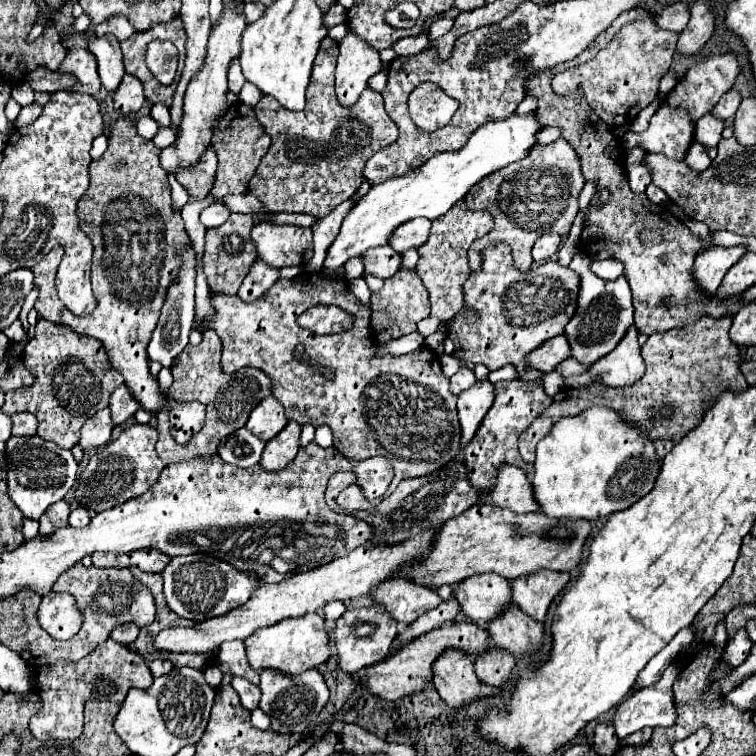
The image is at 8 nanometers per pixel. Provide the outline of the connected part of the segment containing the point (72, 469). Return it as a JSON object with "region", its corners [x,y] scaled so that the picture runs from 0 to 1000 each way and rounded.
{"region":[[[53,577],[11,579],[8,606],[11,606],[11,653],[19,661],[19,667],[29,675],[29,680],[45,688],[50,688],[66,667],[82,661],[90,653],[103,627],[103,611],[98,608],[95,598],[74,590],[71,585],[61,585]]]}

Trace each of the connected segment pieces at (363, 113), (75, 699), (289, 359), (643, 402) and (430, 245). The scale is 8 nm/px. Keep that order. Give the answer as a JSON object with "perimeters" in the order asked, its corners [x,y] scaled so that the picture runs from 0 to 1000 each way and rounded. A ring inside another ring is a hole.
{"perimeters":[[[[431,48],[405,119],[407,146],[378,146],[357,127],[347,127],[336,143],[341,161],[360,183],[360,193],[331,238],[331,254],[347,267],[352,280],[402,280],[429,288],[476,249],[487,209],[526,183],[526,169],[511,151],[505,127],[488,114],[466,143],[447,140],[442,124],[444,77],[447,58]],[[474,161],[487,169],[474,169]],[[452,164],[460,164],[460,169],[452,169]]],[[[143,844],[124,862],[103,876],[82,873],[61,881],[50,889],[50,918],[56,923],[56,939],[40,952],[40,968],[50,979],[90,979],[98,981],[108,971],[108,939],[119,926],[138,926],[161,931],[172,910],[196,910],[201,905],[201,889],[193,873],[175,857],[161,854]]],[[[397,360],[397,362],[394,362],[392,368],[386,368],[386,370],[370,368],[347,394],[341,394],[339,399],[331,399],[331,402],[320,399],[315,392],[283,392],[283,407],[286,407],[286,415],[283,415],[275,426],[262,429],[259,434],[262,434],[262,437],[280,434],[280,437],[286,437],[286,442],[288,442],[291,450],[296,452],[294,487],[296,487],[299,492],[312,492],[312,489],[317,489],[317,487],[323,487],[323,484],[339,484],[339,487],[344,487],[347,492],[352,492],[352,495],[357,497],[357,503],[360,503],[360,521],[362,521],[362,526],[368,526],[368,529],[373,532],[373,537],[376,537],[376,542],[378,542],[378,553],[381,553],[381,556],[392,556],[394,561],[413,561],[413,563],[434,561],[434,563],[439,566],[439,571],[442,571],[442,587],[444,587],[444,593],[447,593],[458,606],[468,606],[468,608],[481,608],[481,606],[492,606],[492,603],[505,603],[505,606],[511,606],[511,608],[519,614],[519,622],[521,622],[521,632],[519,632],[519,638],[516,638],[516,643],[513,643],[513,653],[526,643],[529,635],[569,627],[569,624],[585,619],[590,611],[595,611],[595,606],[601,606],[601,603],[608,598],[608,595],[606,595],[608,563],[606,563],[606,550],[603,550],[603,524],[595,521],[595,516],[593,516],[593,500],[585,497],[579,471],[574,471],[571,463],[566,463],[563,458],[558,458],[558,460],[553,460],[553,463],[548,463],[548,466],[542,466],[542,468],[532,468],[532,471],[526,471],[526,474],[521,474],[521,471],[497,474],[497,471],[495,471],[497,452],[492,450],[492,434],[489,434],[489,407],[479,405],[479,402],[471,397],[471,392],[466,389],[466,384],[463,384],[463,378],[460,378],[458,370],[437,370],[437,368],[431,368],[426,360]],[[421,402],[444,402],[444,405],[450,405],[450,407],[458,407],[458,410],[466,413],[468,421],[471,421],[468,434],[460,437],[460,439],[455,439],[455,442],[421,444],[421,442],[410,439],[410,437],[405,437],[405,434],[392,431],[392,421],[394,421],[399,413],[405,413],[407,407],[421,405]],[[394,458],[402,458],[402,468],[399,468],[399,471],[392,471],[392,460],[394,460]],[[426,487],[434,487],[442,497],[439,497],[439,500],[429,497],[429,495],[426,495]]],[[[960,415],[955,421],[929,418],[923,426],[857,444],[854,455],[849,458],[854,495],[831,513],[815,516],[796,508],[786,508],[770,516],[746,513],[741,521],[733,524],[728,542],[720,542],[712,556],[706,556],[701,566],[690,574],[688,603],[696,614],[706,614],[709,587],[722,577],[722,571],[728,571],[730,561],[735,558],[735,550],[749,553],[762,550],[783,537],[802,537],[817,542],[820,553],[828,561],[854,569],[857,582],[868,593],[868,606],[876,608],[894,590],[899,574],[907,577],[907,571],[923,561],[923,553],[929,553],[929,526],[944,526],[944,521],[958,513],[987,513],[989,505],[979,492],[979,463],[963,447],[966,429],[968,415]]],[[[603,267],[585,288],[571,291],[566,317],[553,328],[556,344],[550,352],[553,365],[569,386],[571,418],[593,426],[603,413],[614,407],[614,373],[622,365],[616,333],[627,323],[627,317],[646,310],[653,299],[648,280],[622,280],[614,267]]]]}

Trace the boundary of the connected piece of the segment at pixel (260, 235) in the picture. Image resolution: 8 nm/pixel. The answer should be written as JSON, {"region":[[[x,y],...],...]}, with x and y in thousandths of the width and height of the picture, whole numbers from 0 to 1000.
{"region":[[[339,296],[333,317],[341,328],[341,341],[360,354],[397,352],[413,341],[413,304],[394,299]]]}

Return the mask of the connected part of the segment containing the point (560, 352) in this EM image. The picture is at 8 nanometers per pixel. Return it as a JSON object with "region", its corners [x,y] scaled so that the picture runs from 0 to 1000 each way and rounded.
{"region":[[[741,442],[741,444],[733,444],[733,447],[717,452],[709,463],[704,463],[696,471],[696,479],[706,489],[730,492],[735,487],[735,481],[749,476],[751,471],[754,471],[754,458],[749,452],[749,444]]]}

